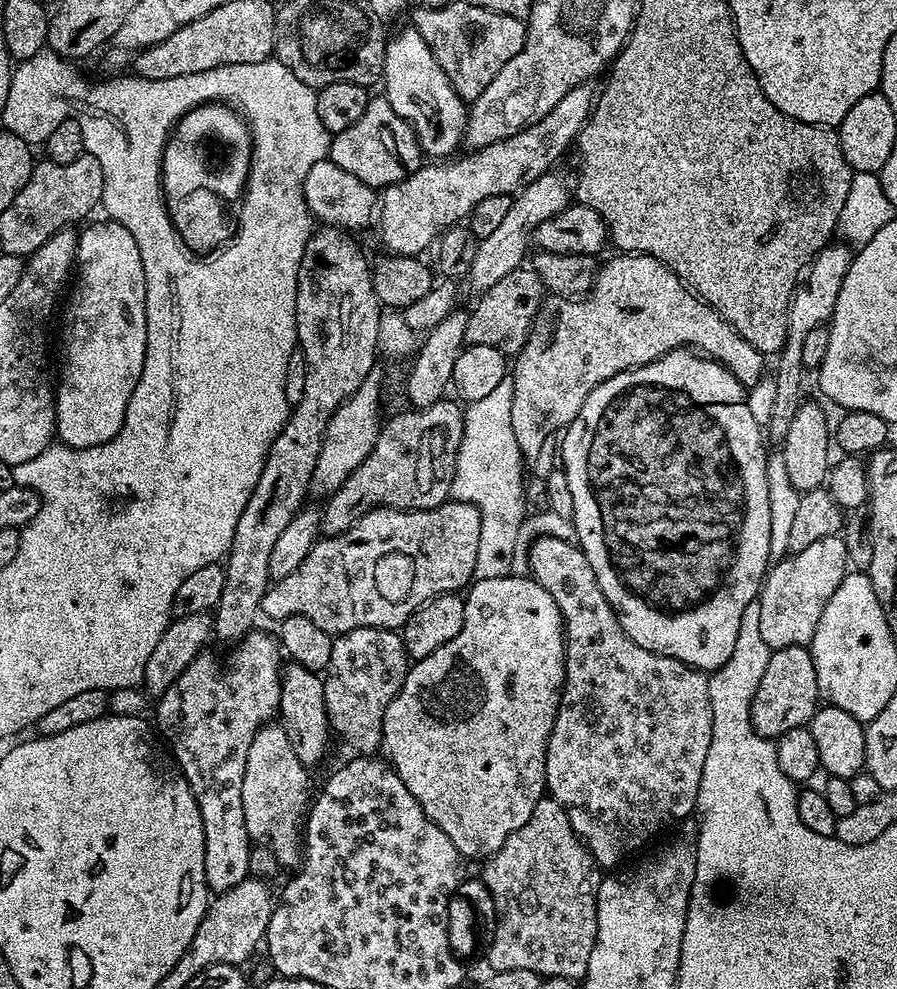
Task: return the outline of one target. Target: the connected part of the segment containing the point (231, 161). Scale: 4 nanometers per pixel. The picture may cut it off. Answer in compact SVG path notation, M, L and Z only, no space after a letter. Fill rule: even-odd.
M209 102L191 108L185 116L176 121L168 141L164 143L164 153L160 159L160 186L164 190L164 206L174 230L190 251L197 254L211 254L224 247L236 234L238 213L244 199L244 189L248 182L248 169L252 163L252 130L248 121L235 107L223 102ZM204 140L217 140L224 144L228 157L224 164L211 168L204 159L208 152Z

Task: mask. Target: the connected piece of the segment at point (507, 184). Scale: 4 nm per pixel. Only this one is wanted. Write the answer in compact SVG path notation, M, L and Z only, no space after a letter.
M588 84L570 90L546 118L536 121L505 140L485 148L469 151L469 156L451 162L432 162L412 172L401 184L383 189L378 200L380 240L393 256L419 257L433 247L440 233L450 225L463 221L487 196L512 196L530 182L553 171L567 148L575 145L576 137L592 112L594 92Z

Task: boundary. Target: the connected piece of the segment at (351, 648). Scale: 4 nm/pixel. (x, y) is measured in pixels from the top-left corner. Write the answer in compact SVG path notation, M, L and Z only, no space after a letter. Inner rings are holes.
M359 628L349 632L341 632L332 641L330 662L323 677L326 694L326 710L328 722L333 733L336 732L349 744L356 754L376 754L381 751L384 735L382 722L386 714L386 706L398 694L402 682L410 667L410 657L404 648L404 638L399 631L390 628Z

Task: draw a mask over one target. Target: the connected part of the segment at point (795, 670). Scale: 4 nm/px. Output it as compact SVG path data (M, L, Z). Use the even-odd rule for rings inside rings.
M798 646L775 649L761 676L762 682L758 682L758 690L752 699L752 725L756 733L778 738L786 734L786 730L805 727L821 699L811 651L807 647Z

